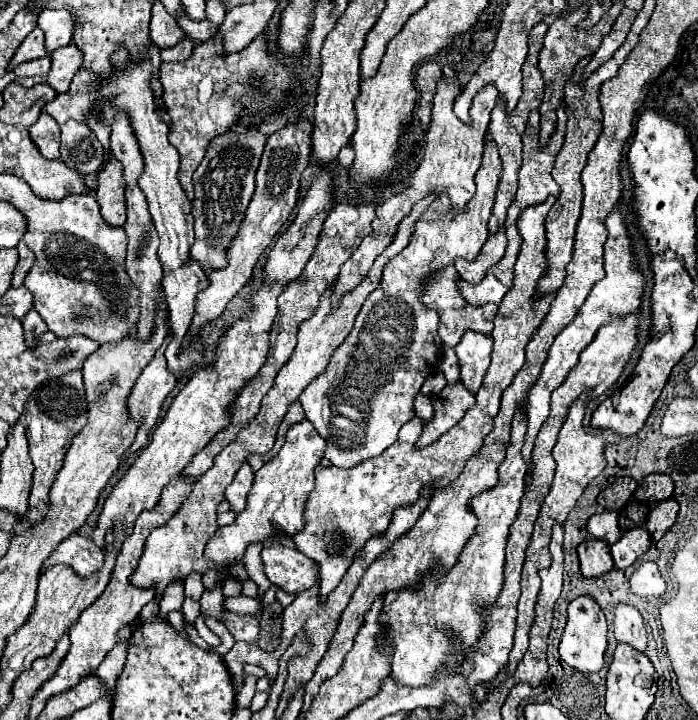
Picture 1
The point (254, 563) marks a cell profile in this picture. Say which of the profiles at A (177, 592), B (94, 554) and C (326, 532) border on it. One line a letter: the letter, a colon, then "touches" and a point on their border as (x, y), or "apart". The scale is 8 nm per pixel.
A: apart
B: apart
C: apart

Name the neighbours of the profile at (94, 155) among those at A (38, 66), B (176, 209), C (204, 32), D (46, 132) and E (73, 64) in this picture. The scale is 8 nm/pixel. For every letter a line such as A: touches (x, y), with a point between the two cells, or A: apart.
A: apart
B: touches (76, 120)
C: apart
D: touches (60, 141)
E: apart

